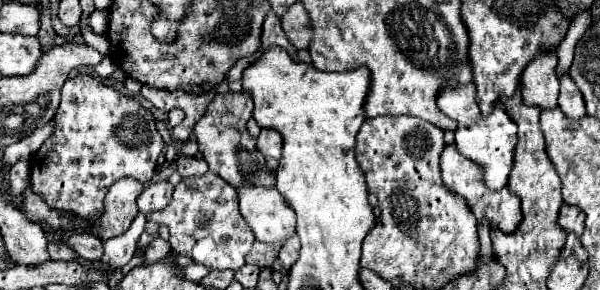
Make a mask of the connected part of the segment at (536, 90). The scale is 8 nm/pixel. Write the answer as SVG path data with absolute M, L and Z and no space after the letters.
M538 53L536 59L524 71L522 83L522 99L528 107L540 109L554 109L558 107L558 91L560 83L554 75L554 67L558 63L558 55L544 55Z

